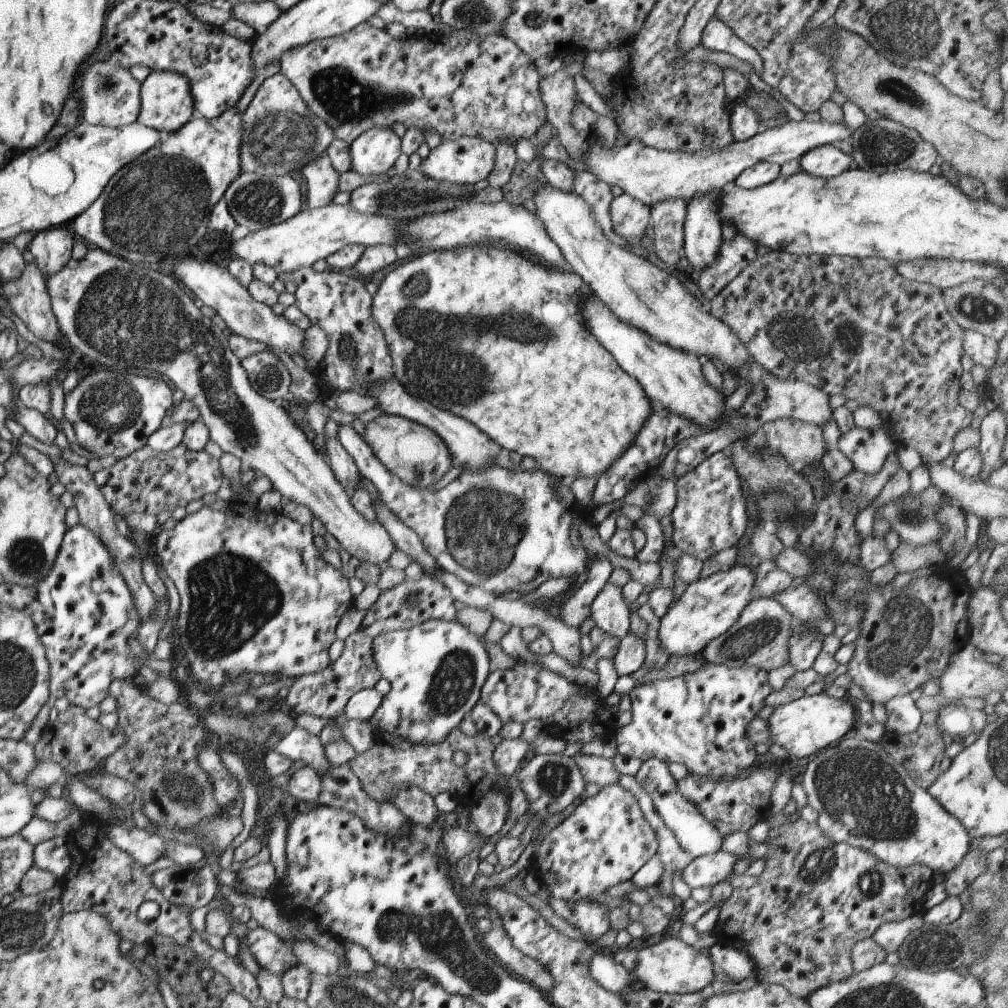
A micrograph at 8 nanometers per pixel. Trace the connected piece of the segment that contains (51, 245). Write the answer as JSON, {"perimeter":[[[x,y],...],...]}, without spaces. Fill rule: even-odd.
{"perimeter":[[[61,227],[46,228],[29,241],[28,250],[33,263],[44,278],[57,274],[69,260],[75,237]]]}

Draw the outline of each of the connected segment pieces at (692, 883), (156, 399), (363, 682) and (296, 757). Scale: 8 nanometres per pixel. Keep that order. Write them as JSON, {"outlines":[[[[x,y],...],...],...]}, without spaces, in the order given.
{"outlines":[[[[717,850],[713,854],[705,854],[694,858],[681,871],[681,880],[689,888],[713,886],[731,876],[734,864],[743,858],[731,853]]],[[[97,370],[81,378],[64,396],[62,410],[82,448],[99,457],[120,459],[145,446],[147,438],[163,424],[165,412],[172,406],[172,392],[169,384],[155,376]]],[[[357,629],[344,640],[340,656],[326,669],[313,674],[299,675],[283,699],[294,716],[310,714],[325,721],[343,716],[347,700],[360,690],[372,688],[381,678],[372,658],[372,638]]],[[[297,725],[276,742],[273,750],[281,756],[287,756],[292,762],[301,760],[319,776],[325,774],[331,766],[323,754],[323,744],[318,740],[318,736]]]]}

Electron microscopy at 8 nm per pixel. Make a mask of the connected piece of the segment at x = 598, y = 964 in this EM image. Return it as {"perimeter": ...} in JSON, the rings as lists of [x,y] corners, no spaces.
{"perimeter":[[[594,948],[589,958],[588,973],[589,978],[593,978],[599,986],[613,994],[619,994],[631,986],[630,972],[620,963],[616,963],[612,953],[605,949]]]}

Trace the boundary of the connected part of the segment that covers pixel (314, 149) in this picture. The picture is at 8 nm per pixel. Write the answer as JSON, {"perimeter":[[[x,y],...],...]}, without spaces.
{"perimeter":[[[276,72],[259,84],[241,116],[240,172],[277,177],[301,170],[321,156],[333,139],[333,130],[309,112],[293,84]]]}

